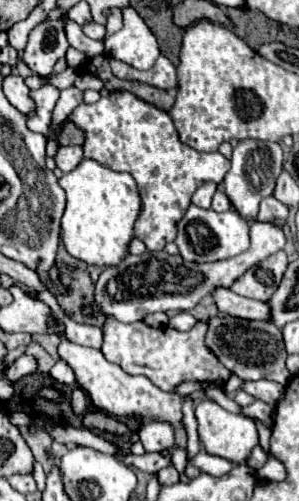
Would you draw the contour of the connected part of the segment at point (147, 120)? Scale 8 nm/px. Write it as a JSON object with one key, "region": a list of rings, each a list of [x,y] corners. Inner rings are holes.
{"region":[[[111,92],[109,96],[103,96],[95,104],[79,104],[69,114],[69,120],[73,120],[85,132],[85,144],[83,144],[85,158],[91,158],[91,160],[99,162],[101,166],[107,166],[115,172],[127,172],[137,182],[137,188],[139,188],[139,194],[143,200],[143,214],[135,222],[135,236],[151,252],[163,250],[165,244],[175,240],[177,222],[183,218],[187,206],[191,204],[193,192],[199,186],[203,186],[205,182],[219,184],[225,178],[225,174],[229,172],[229,160],[225,156],[221,156],[219,152],[209,152],[209,154],[197,152],[197,150],[185,146],[183,142],[179,142],[179,136],[177,136],[171,116],[167,112],[139,100],[131,92]]]}

